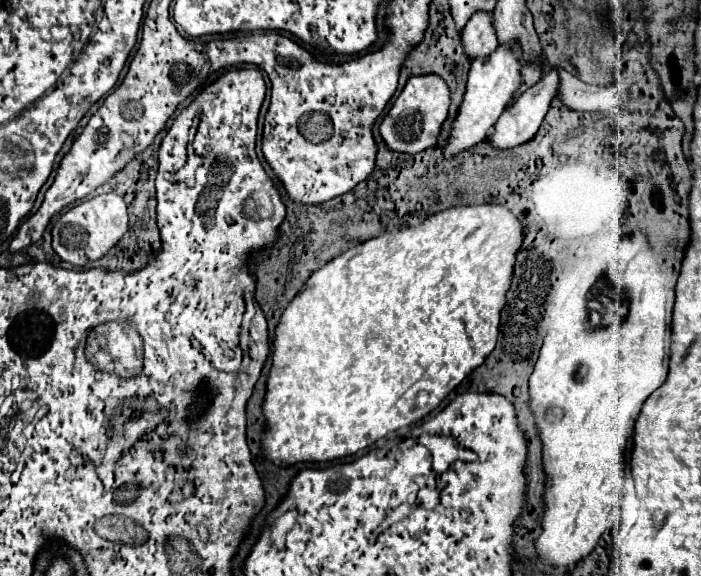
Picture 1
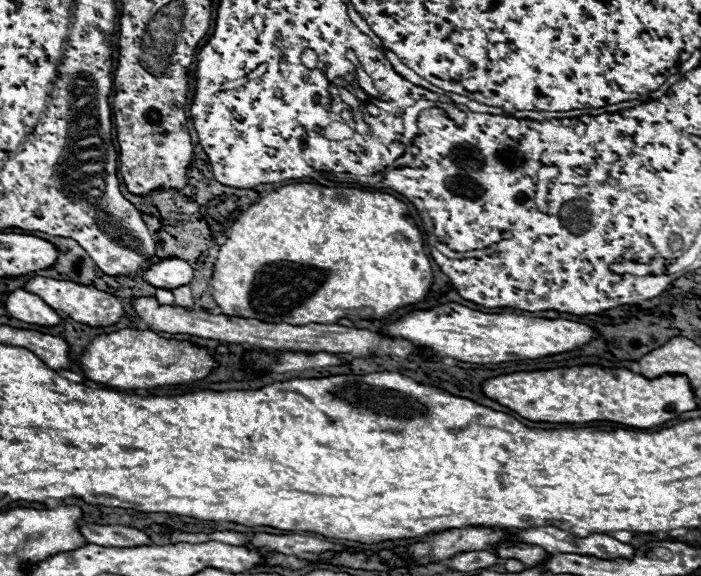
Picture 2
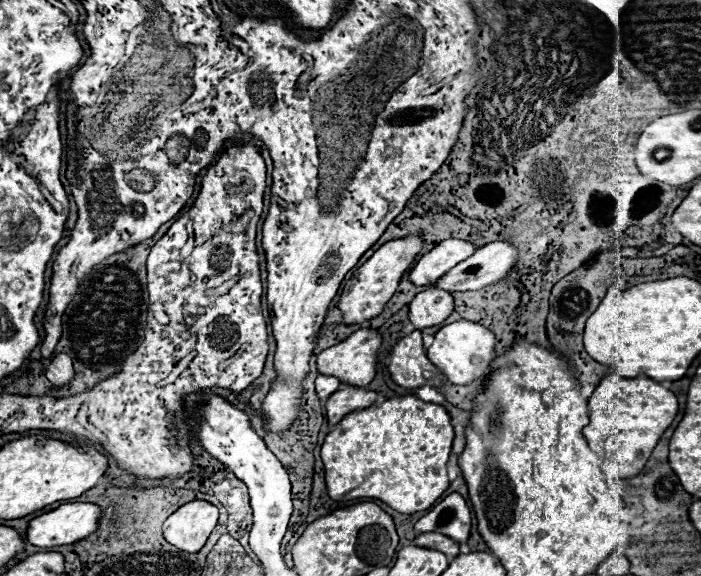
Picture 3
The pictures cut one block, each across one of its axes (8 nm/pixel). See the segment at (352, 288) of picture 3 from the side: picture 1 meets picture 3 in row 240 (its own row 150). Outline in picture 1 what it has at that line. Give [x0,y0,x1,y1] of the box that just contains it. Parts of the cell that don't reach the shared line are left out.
[380,74,450,154]

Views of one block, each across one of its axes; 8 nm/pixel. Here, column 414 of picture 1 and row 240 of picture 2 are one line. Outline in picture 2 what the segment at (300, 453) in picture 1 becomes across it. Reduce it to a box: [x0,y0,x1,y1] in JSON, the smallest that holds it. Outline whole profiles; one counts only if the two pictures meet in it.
[210,184,432,326]

